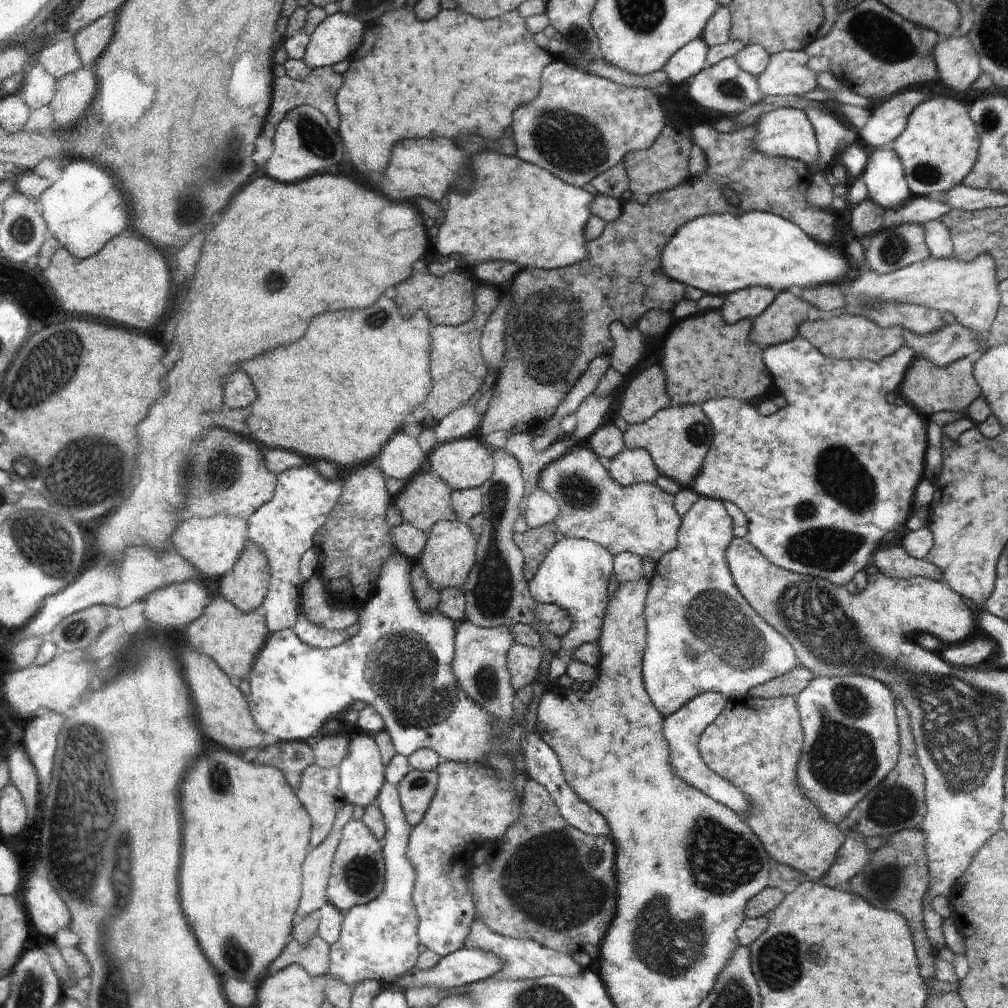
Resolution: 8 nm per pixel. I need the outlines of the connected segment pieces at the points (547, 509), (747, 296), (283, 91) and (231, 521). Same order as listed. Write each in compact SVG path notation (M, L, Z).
M538 486L536 489L530 490L523 512L527 528L534 529L546 524L550 525L550 522L554 522L558 518L558 508L556 502L552 502L552 498L542 487Z
M748 288L734 292L734 296L726 296L726 302L722 306L722 316L730 320L730 324L744 320L744 318L756 318L766 308L772 306L777 299L777 292L770 288Z
M332 67L315 68L310 71L304 80L294 80L288 75L274 78L274 108L270 108L270 118L266 119L266 126L262 132L262 140L258 140L258 156L254 156L254 162L264 168L266 160L274 154L274 136L277 135L277 128L280 122L292 111L302 104L313 106L314 108L321 109L325 116L328 118L330 124L334 124L334 128L338 128L338 108L336 102L336 94L340 90L344 76L334 72Z
M224 515L214 518L192 518L184 524L180 524L178 532L174 534L174 546L178 552L184 554L200 572L204 578L214 578L220 581L237 567L238 561L246 550L248 543L249 524L242 518L234 518Z

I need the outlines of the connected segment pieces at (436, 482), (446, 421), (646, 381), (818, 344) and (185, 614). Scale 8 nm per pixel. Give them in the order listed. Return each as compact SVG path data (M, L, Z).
M431 472L408 481L408 486L393 498L405 522L422 532L430 532L438 522L458 519L453 509L453 491L446 481Z
M477 398L468 400L464 406L456 408L454 412L450 412L434 426L437 445L466 438L472 430L481 424L483 415L476 412L476 403Z
M656 364L648 366L629 383L618 411L627 423L652 419L658 411L676 404L664 388L664 372Z
M842 312L827 320L818 320L802 323L798 332L810 344L814 345L826 357L846 360L870 360L880 362L886 356L893 355L894 352L905 346L904 329L901 326L892 328L882 328L875 321L861 316Z
M202 580L170 584L168 588L148 596L146 616L164 626L180 624L187 629L205 614L206 608L212 604L214 598L215 595L208 590L208 586Z

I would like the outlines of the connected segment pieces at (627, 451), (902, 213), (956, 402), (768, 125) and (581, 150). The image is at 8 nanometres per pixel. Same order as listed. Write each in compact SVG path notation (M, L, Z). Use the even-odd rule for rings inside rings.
M624 447L607 461L610 476L618 484L632 486L642 482L655 482L660 475L654 464L652 454L644 448Z
M915 197L910 204L902 204L902 208L886 210L884 214L884 228L892 228L896 224L926 224L932 220L938 220L952 210L950 204L946 204L940 197Z
M918 358L914 360L914 366L907 369L900 394L909 406L930 418L936 412L965 412L981 397L982 390L981 385L976 384L970 358L960 359L944 368L938 368L932 360Z
M792 107L776 108L760 116L758 122L758 152L766 152L766 156L786 156L796 160L806 160L806 164L814 164L818 158L816 134L802 110L792 110Z
M558 57L545 70L542 96L534 104L514 112L516 156L554 172L566 184L582 188L593 182L626 156L650 148L664 128L660 100L650 88L614 84L606 78L580 72Z

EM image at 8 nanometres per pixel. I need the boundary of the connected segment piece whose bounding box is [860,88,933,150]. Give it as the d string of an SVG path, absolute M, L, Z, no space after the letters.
M906 88L906 92L898 92L898 96L893 96L892 99L886 100L886 102L876 102L875 106L880 106L872 116L870 116L870 120L868 120L868 126L864 126L862 130L860 130L860 136L862 136L862 140L866 140L866 144L862 144L862 146L866 146L867 148L876 149L877 147L889 146L892 144L896 138L898 138L898 134L906 128L906 118L910 116L910 112L914 112L917 110L917 107L920 107L922 103L925 103L933 94L920 88Z

